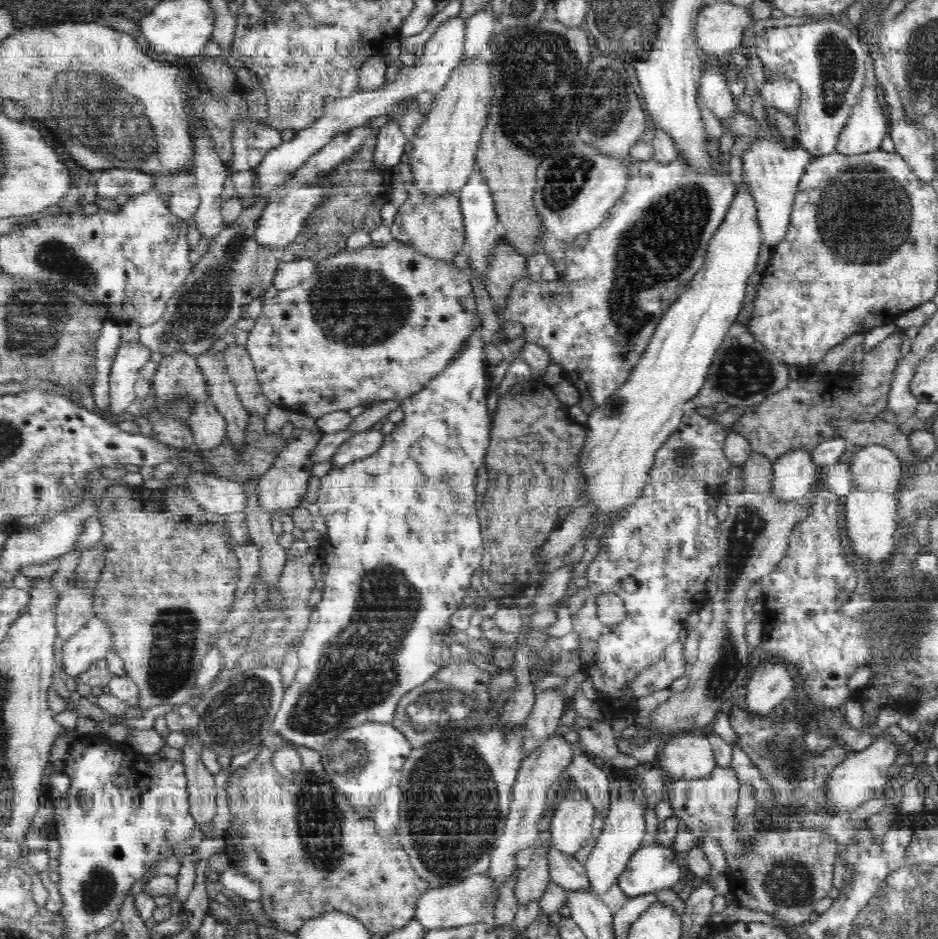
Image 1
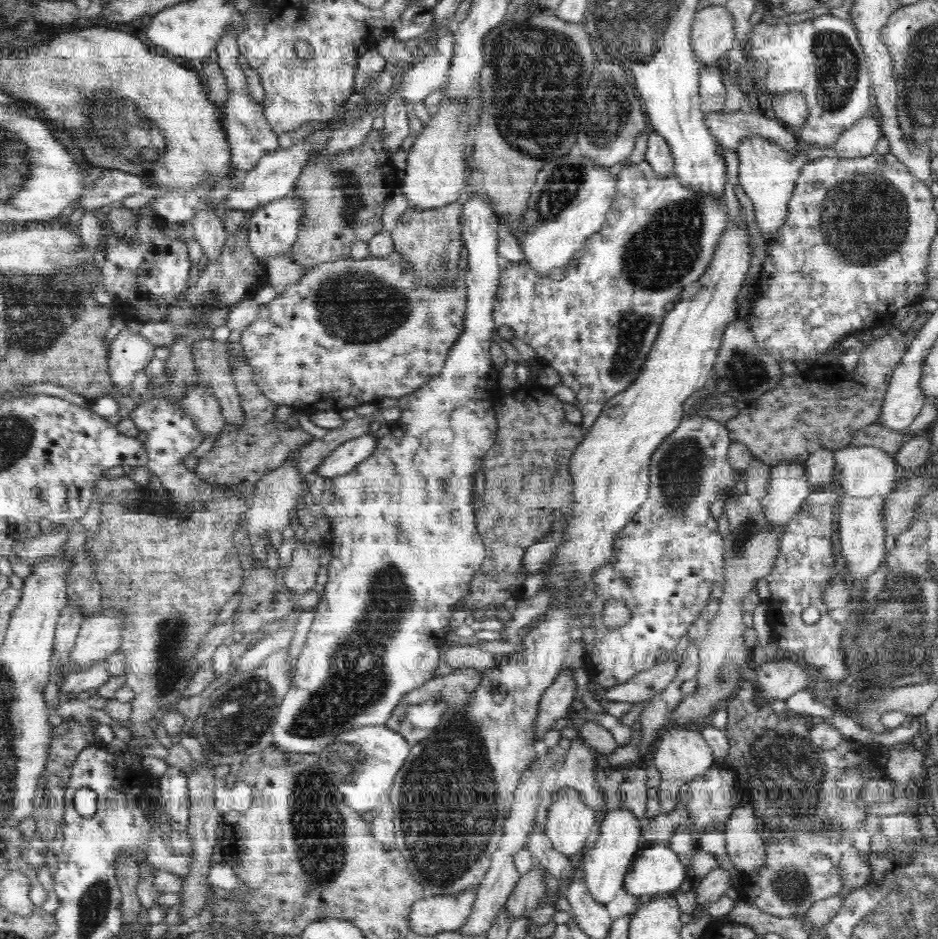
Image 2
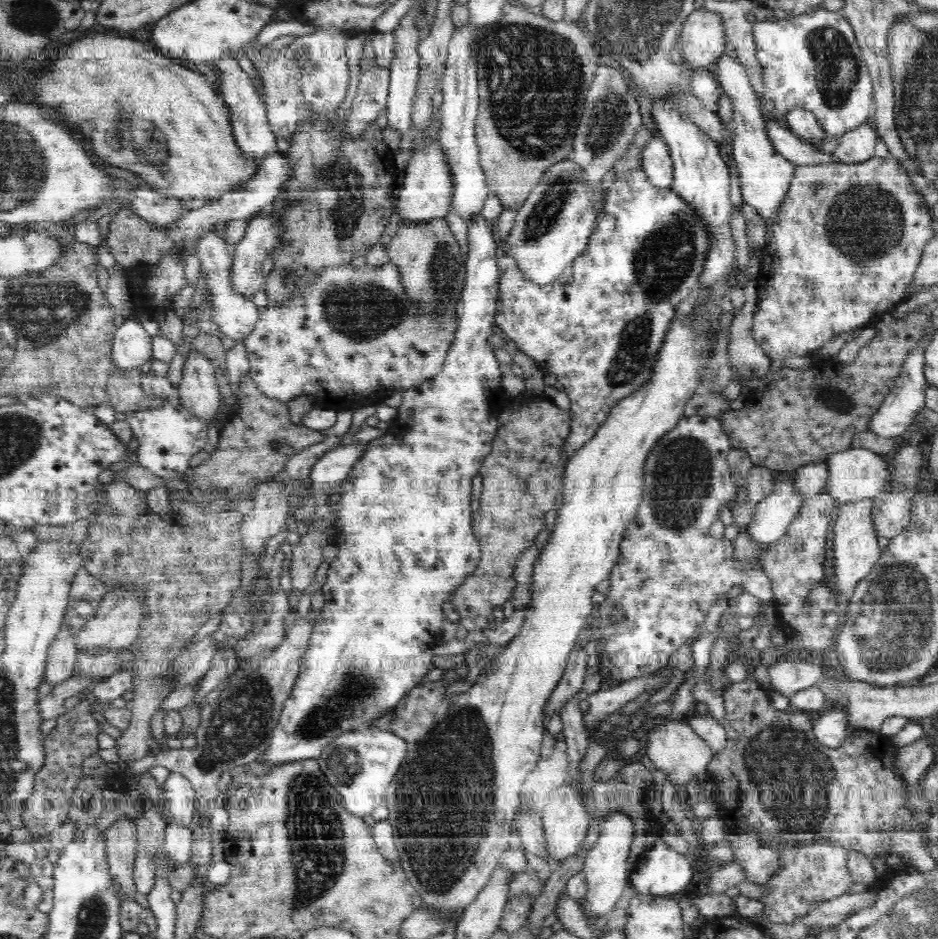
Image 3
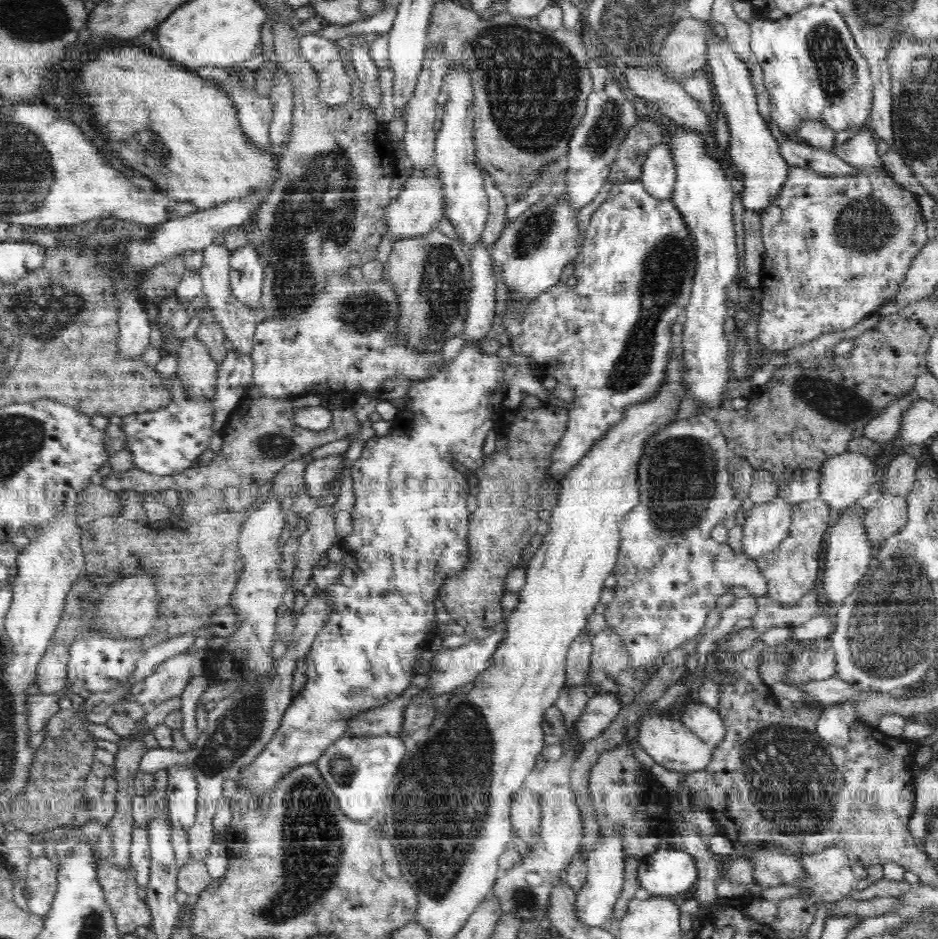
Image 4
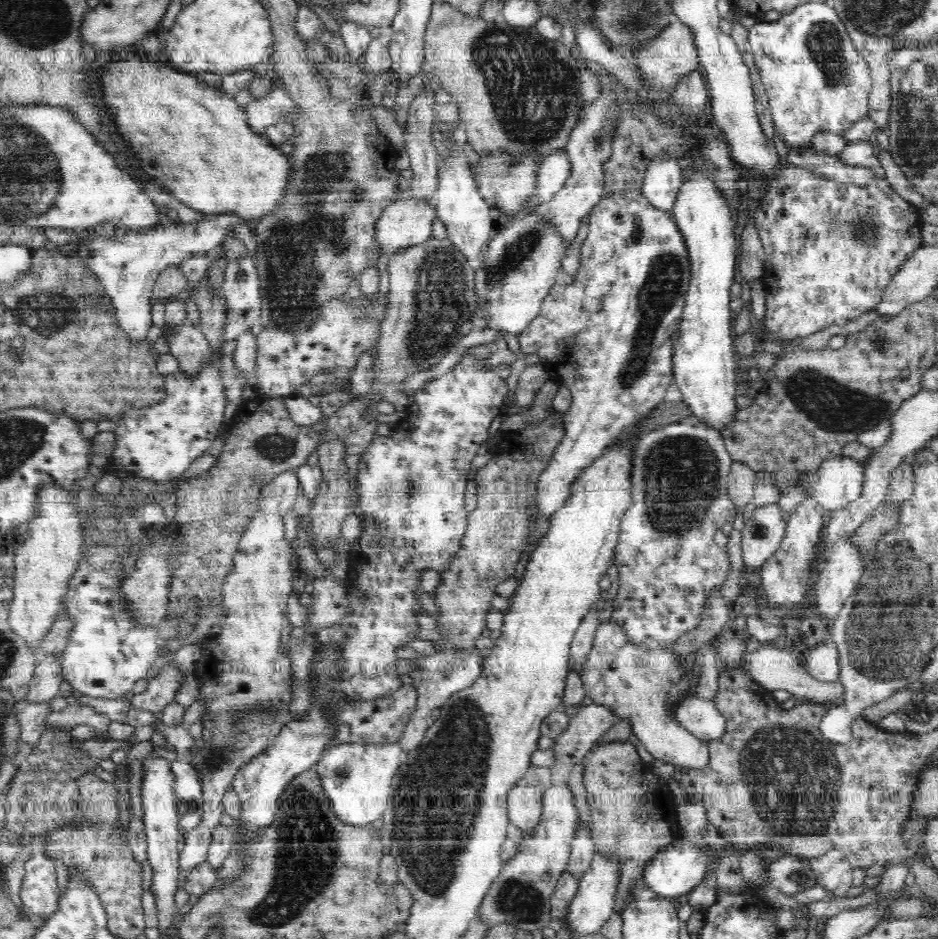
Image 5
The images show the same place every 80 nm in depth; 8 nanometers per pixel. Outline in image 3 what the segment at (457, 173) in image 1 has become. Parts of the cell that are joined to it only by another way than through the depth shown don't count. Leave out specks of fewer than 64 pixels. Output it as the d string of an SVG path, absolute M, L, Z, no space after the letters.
M432 138L432 142L426 148L418 150L414 154L414 158L409 160L408 170L405 170L404 173L401 191L395 202L395 207L400 215L399 223L446 216L450 203L452 203L452 196L454 196L454 173L452 173L452 165L448 161L448 155L440 145L440 140L436 144L436 140Z

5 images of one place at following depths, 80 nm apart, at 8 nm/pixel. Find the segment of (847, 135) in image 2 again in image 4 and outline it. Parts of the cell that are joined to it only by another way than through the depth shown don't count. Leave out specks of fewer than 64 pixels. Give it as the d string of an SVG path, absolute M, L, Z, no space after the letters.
M866 128L855 138L836 146L834 152L842 160L857 168L878 168L881 159L872 133L872 130Z

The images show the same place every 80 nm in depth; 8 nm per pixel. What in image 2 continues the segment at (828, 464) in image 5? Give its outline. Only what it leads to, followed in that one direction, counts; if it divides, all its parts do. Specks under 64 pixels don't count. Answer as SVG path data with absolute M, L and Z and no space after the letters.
M875 446L844 447L834 453L836 475L842 485L842 497L867 498L879 495L884 497L895 491L899 475L896 469L894 456Z

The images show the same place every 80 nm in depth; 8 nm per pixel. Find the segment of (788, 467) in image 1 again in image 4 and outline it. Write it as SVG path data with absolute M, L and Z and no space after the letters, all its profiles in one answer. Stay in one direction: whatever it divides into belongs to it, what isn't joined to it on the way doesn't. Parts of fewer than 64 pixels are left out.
M776 498L772 502L755 505L743 524L743 554L750 560L772 554L788 537L796 505Z

